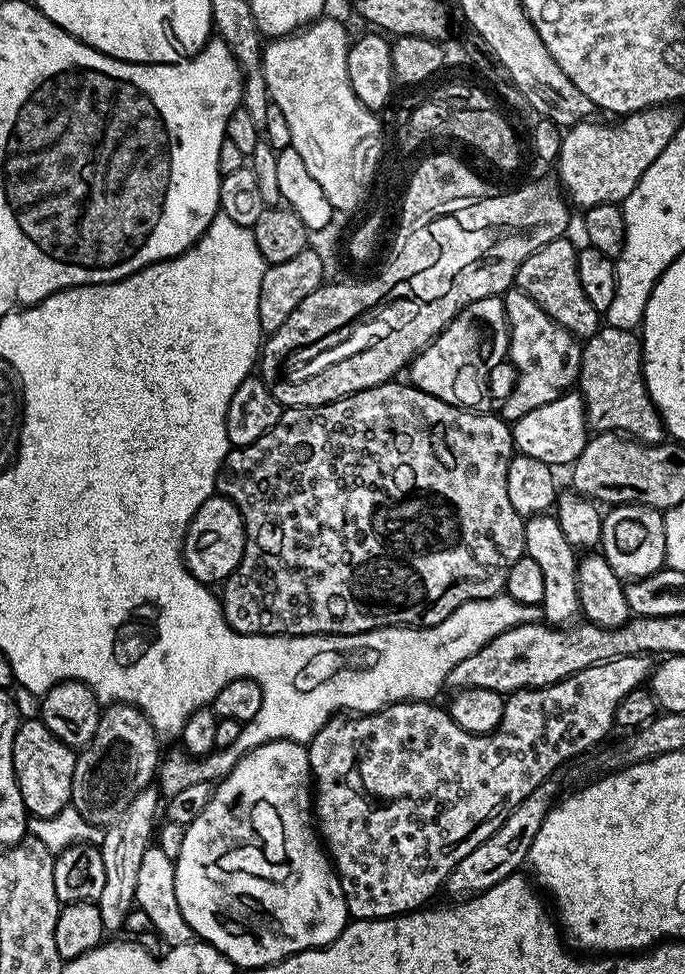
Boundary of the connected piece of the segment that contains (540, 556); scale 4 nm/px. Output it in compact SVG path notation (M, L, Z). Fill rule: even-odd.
M545 514L525 519L524 551L527 556L534 558L534 562L538 562L538 567L542 569L542 579L546 585L546 590L542 594L543 619L553 626L564 626L575 621L581 615L576 573L578 552L566 540L566 535L562 532L562 526L559 525L555 515Z

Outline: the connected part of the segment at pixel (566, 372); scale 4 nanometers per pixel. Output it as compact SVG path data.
M509 290L503 293L502 296L504 306L505 306L505 318L508 320L509 331L509 350L507 359L511 361L513 367L516 368L517 378L516 385L513 388L513 392L503 401L502 404L502 415L505 420L509 422L515 422L521 420L526 414L530 414L530 410L538 410L538 406L546 406L546 402L554 402L554 398L564 395L565 392L569 391L577 383L578 377L580 375L580 350L582 347L581 341L577 337L573 336L572 333L567 332L564 327L558 322L554 322L550 318L550 314L546 314L546 310L542 310L542 306L538 306L538 302L534 302L529 298L525 292L519 290Z

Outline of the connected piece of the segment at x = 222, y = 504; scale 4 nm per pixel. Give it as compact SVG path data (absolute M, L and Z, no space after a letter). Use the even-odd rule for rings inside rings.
M214 494L198 506L194 518L190 518L188 529L184 535L184 565L198 578L198 582L210 585L224 583L230 574L242 562L242 554L246 546L244 519L228 496Z

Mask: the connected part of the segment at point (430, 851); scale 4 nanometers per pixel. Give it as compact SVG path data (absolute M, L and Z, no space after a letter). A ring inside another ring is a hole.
M648 654L619 656L617 660L604 660L586 670L578 670L550 686L518 690L505 699L500 725L493 732L486 734L470 734L462 730L462 726L454 722L450 713L443 707L439 708L439 703L426 700L403 700L397 704L388 704L377 712L337 714L325 722L322 730L318 730L318 734L314 734L314 738L306 744L314 781L314 816L318 821L326 851L337 876L340 877L340 889L346 898L349 917L352 920L377 920L387 916L402 916L405 912L414 912L425 907L431 901L428 899L439 888L441 891L442 885L458 866L458 862L462 862L462 858L466 858L470 850L482 846L482 842L486 842L486 838L490 838L490 834L494 834L494 830L498 830L498 826L506 822L506 818L514 810L514 806L522 802L522 798L530 795L542 781L549 779L559 764L582 755L587 748L592 748L599 740L607 738L608 731L613 731L616 723L618 702L622 702L622 698L626 698L630 690L641 687L651 677L653 667L653 657Z

